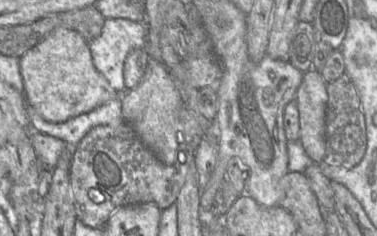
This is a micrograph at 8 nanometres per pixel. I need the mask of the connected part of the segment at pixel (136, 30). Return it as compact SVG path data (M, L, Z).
M108 18L105 20L102 32L99 37L89 41L89 49L95 68L101 73L109 85L116 92L124 92L124 96L128 91L125 90L124 79L123 79L123 65L127 55L134 49L145 48L145 27L142 23L131 21L125 18Z

